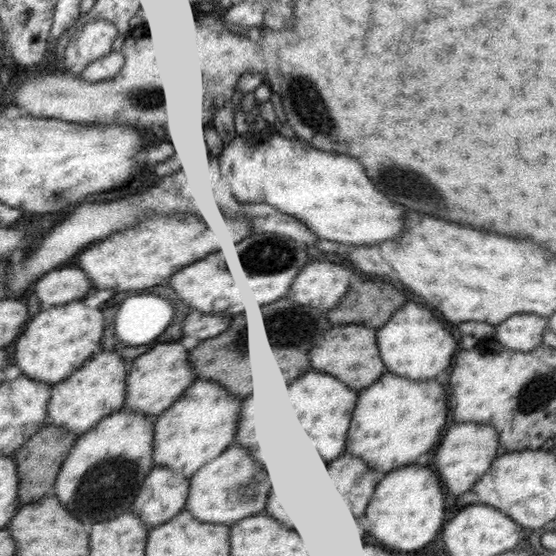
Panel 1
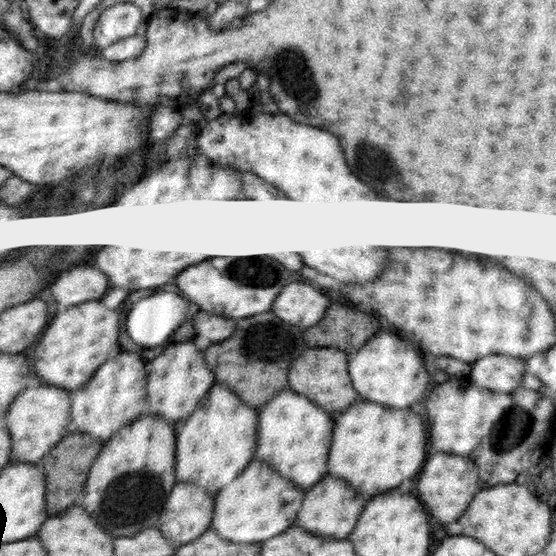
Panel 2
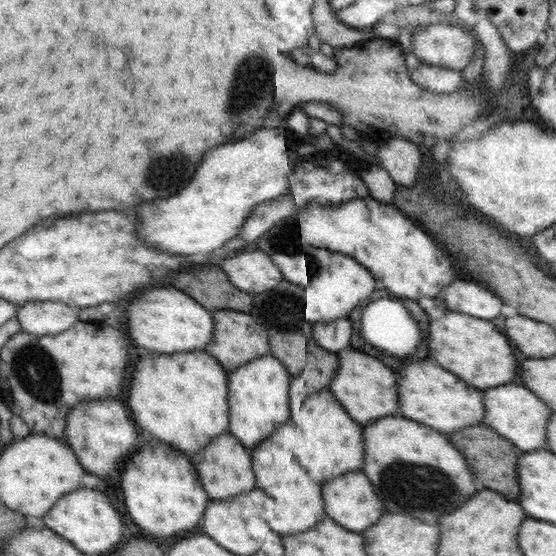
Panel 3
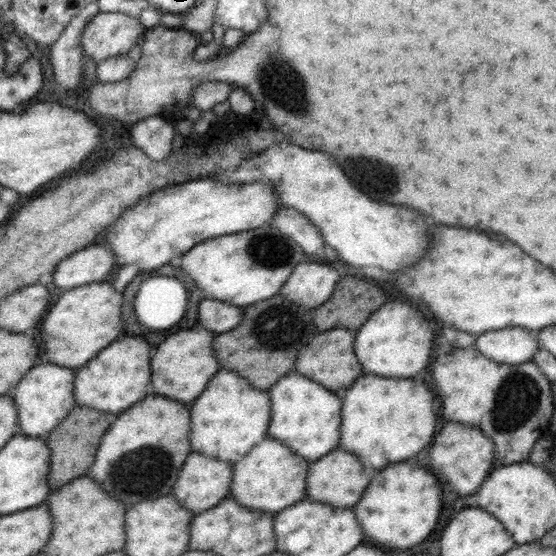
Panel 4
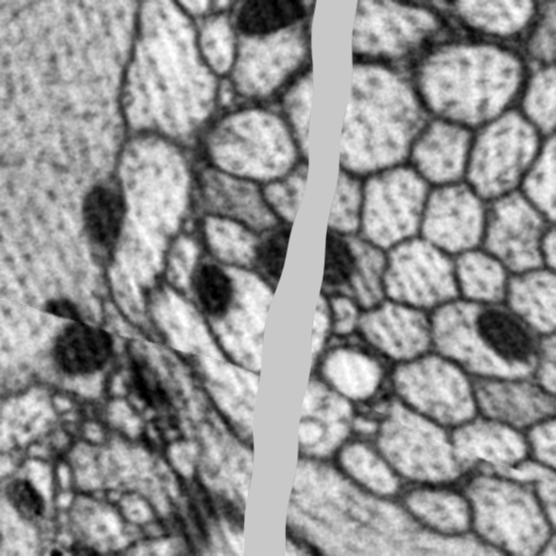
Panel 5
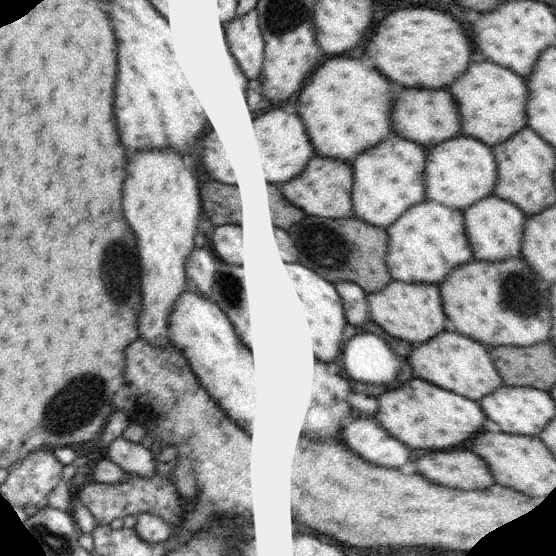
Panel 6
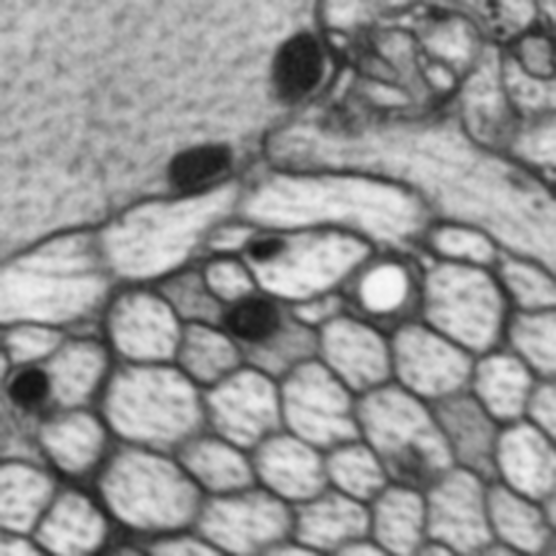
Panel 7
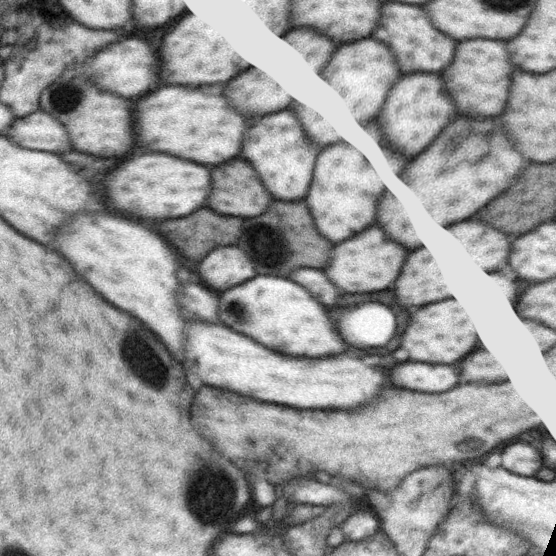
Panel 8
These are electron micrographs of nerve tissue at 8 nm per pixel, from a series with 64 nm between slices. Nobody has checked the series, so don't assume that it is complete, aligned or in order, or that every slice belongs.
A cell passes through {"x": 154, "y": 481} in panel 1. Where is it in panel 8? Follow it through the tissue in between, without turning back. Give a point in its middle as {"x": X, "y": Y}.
{"x": 415, "y": 109}

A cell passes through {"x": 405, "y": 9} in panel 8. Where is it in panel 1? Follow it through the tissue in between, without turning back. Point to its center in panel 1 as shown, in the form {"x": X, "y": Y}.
{"x": 182, "y": 543}

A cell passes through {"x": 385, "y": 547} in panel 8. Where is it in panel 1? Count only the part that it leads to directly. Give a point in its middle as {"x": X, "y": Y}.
{"x": 93, "y": 40}

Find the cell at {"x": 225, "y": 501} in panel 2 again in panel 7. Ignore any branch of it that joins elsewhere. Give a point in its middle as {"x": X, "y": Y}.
{"x": 289, "y": 468}

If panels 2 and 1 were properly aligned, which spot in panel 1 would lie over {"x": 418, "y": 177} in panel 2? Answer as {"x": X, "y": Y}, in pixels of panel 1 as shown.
{"x": 446, "y": 189}

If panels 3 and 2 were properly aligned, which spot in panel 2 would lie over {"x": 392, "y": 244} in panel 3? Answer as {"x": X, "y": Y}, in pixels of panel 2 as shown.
{"x": 164, "y": 197}

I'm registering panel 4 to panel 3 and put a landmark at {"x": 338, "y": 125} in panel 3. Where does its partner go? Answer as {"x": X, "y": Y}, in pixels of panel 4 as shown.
{"x": 210, "y": 110}

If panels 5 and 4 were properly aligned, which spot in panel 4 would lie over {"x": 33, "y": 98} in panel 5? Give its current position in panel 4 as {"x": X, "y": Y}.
{"x": 510, "y": 141}

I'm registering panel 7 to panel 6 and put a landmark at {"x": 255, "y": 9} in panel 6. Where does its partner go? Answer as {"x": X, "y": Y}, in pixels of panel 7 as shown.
{"x": 10, "y": 369}

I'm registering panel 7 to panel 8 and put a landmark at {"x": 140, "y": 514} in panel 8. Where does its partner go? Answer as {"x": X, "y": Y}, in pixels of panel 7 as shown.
{"x": 247, "y": 27}

